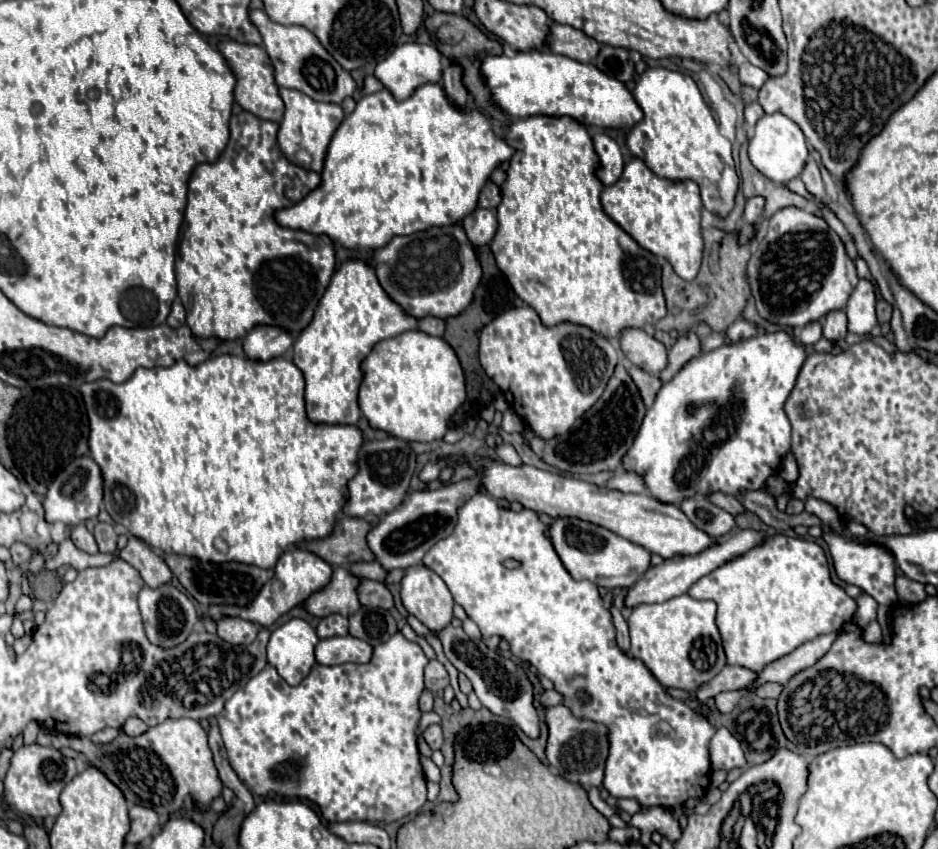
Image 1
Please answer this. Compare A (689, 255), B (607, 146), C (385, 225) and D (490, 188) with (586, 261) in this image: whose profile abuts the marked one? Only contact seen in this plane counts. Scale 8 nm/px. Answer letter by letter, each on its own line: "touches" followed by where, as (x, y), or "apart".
A: touches (625, 230)
B: touches (599, 160)
C: touches (509, 146)
D: touches (500, 200)

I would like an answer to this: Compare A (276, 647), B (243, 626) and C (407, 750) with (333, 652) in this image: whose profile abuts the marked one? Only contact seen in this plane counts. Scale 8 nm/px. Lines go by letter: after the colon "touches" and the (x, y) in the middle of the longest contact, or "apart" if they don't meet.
A: touches (314, 651)
B: apart
C: touches (347, 662)

